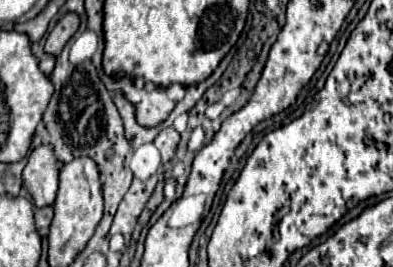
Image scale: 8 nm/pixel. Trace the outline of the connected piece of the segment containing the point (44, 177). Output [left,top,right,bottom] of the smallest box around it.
[23,144,61,208]

